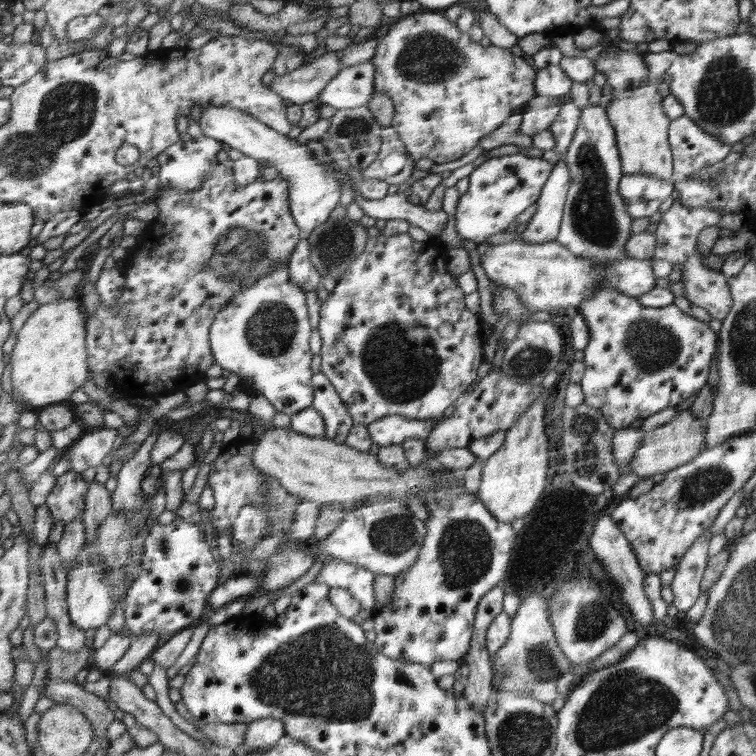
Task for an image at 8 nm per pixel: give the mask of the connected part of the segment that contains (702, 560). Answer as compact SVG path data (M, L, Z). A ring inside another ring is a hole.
M710 529L706 530L686 549L684 556L675 566L675 575L670 584L677 610L686 612L695 602L701 590L701 580L707 567Z

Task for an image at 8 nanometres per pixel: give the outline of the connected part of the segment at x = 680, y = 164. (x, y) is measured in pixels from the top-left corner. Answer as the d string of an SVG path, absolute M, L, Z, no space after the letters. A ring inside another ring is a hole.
M685 114L670 121L669 145L673 153L672 180L675 183L722 161L735 147L704 132Z

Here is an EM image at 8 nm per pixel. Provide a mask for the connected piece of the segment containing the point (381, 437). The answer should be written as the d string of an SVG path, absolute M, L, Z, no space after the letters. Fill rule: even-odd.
M400 415L380 417L367 425L371 441L381 446L399 444L410 438L426 439L437 425L437 419L416 420Z

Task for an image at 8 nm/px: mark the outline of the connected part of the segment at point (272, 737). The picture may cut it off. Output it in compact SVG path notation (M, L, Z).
M262 718L246 725L244 745L249 753L262 753L273 749L285 735L285 724L276 718Z

